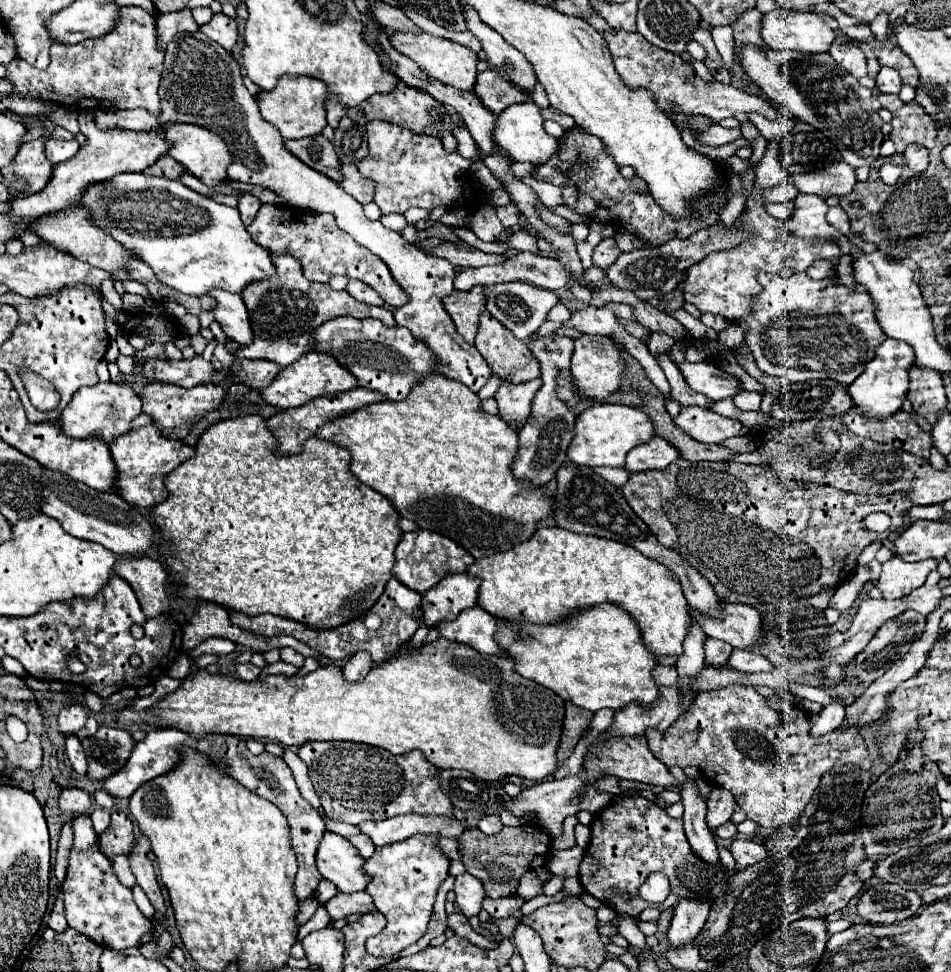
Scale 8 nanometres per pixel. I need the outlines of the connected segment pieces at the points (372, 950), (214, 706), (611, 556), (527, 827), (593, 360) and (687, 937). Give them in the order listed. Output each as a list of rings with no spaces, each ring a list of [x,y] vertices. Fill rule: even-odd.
[[[417,834],[405,842],[377,848],[365,862],[365,872],[373,878],[367,892],[373,896],[375,908],[387,918],[383,932],[367,940],[367,952],[373,956],[393,956],[425,934],[439,884],[449,876],[449,858],[437,846],[437,836]]]
[[[439,638],[435,642],[425,642],[425,650],[421,650],[421,654],[415,654],[413,658],[393,656],[379,666],[373,666],[361,682],[347,682],[341,666],[333,662],[319,666],[315,672],[309,672],[305,676],[269,674],[261,680],[257,678],[251,682],[225,674],[209,674],[207,670],[197,670],[197,674],[183,680],[175,692],[163,696],[151,708],[143,712],[123,708],[117,714],[117,720],[125,726],[149,724],[159,728],[179,728],[193,736],[233,734],[245,738],[269,738],[283,746],[301,746],[313,740],[351,740],[385,748],[391,754],[421,750],[427,760],[439,770],[469,770],[485,782],[495,782],[511,774],[541,782],[557,768],[555,750],[561,736],[563,714],[563,700],[549,688],[543,688],[541,684],[519,676],[513,670],[511,658],[481,656],[469,646]],[[509,688],[511,708],[499,708],[499,694],[507,692]]]
[[[539,528],[527,542],[513,546],[507,552],[493,554],[489,558],[481,558],[473,562],[467,570],[471,576],[481,578],[479,588],[479,606],[493,616],[501,618],[517,618],[531,624],[549,624],[563,620],[571,612],[581,608],[589,608],[601,602],[611,602],[629,612],[639,630],[645,648],[649,648],[655,656],[681,656],[683,640],[689,632],[689,604],[685,602],[681,584],[677,582],[671,570],[665,570],[653,558],[645,558],[639,550],[629,544],[621,544],[615,540],[603,540],[597,536],[583,536],[575,532],[567,532],[563,528]]]
[[[521,824],[517,828],[503,828],[495,836],[481,834],[479,828],[467,828],[459,838],[459,852],[461,862],[465,864],[467,872],[479,878],[485,886],[489,898],[503,898],[513,896],[517,892],[517,884],[527,870],[535,870],[545,866],[549,856],[551,838],[539,824]]]
[[[581,334],[579,338],[575,338],[575,350],[571,356],[569,370],[577,394],[581,394],[581,398],[593,398],[595,402],[599,402],[605,394],[611,394],[619,388],[625,362],[621,362],[621,356],[617,354],[617,346],[607,336]]]
[[[685,898],[685,902],[677,902],[675,916],[671,920],[671,928],[667,932],[671,946],[681,946],[691,942],[705,924],[709,916],[709,902],[693,902],[693,898]]]

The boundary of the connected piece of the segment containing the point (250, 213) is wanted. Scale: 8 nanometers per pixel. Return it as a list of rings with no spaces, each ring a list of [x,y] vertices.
[[[241,194],[241,196],[237,196],[237,200],[239,200],[237,210],[241,214],[241,220],[243,220],[245,226],[249,226],[255,220],[255,214],[257,214],[261,202],[255,196],[251,196],[251,194]]]

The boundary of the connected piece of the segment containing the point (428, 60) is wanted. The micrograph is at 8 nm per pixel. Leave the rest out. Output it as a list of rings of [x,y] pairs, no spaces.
[[[393,32],[389,36],[391,46],[395,50],[399,50],[401,54],[405,54],[407,58],[415,60],[427,74],[431,74],[433,78],[451,84],[453,88],[461,88],[461,90],[473,90],[475,84],[475,76],[477,76],[477,54],[467,48],[461,46],[453,40],[447,38],[439,38],[433,36],[429,32],[417,32],[417,34],[403,34],[403,32]]]

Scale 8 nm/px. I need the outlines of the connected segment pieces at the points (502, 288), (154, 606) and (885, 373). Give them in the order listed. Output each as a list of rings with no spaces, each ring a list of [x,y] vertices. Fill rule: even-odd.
[[[505,282],[487,288],[487,310],[505,326],[509,328],[519,340],[527,340],[545,320],[549,310],[559,302],[555,292],[537,288],[527,282]]]
[[[147,556],[141,558],[117,558],[115,574],[125,578],[135,590],[141,610],[147,616],[159,616],[161,612],[169,612],[169,596],[167,596],[167,572],[161,562],[151,560]]]
[[[887,338],[877,348],[877,356],[873,358],[873,362],[867,364],[865,372],[851,386],[847,386],[857,412],[867,418],[873,418],[873,420],[885,420],[885,418],[897,414],[903,408],[905,396],[909,390],[909,366],[913,364],[913,360],[915,360],[913,348],[909,348],[901,340]]]

